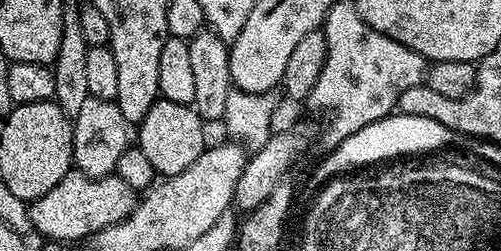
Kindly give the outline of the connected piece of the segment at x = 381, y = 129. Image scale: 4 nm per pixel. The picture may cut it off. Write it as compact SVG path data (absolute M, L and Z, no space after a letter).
M393 112L388 117L354 132L354 136L346 136L342 144L327 151L324 159L312 170L308 178L309 195L315 196L329 182L347 175L351 166L368 166L371 162L384 162L387 158L404 158L407 154L428 154L431 150L437 152L451 147L457 141L458 135L446 124L438 124L438 120L430 120L426 116L410 116Z

